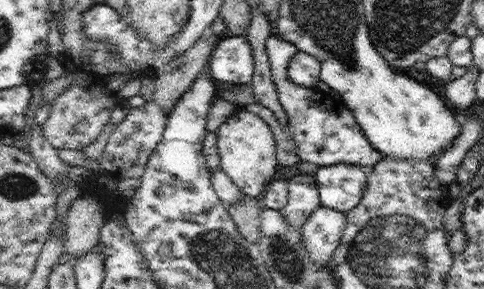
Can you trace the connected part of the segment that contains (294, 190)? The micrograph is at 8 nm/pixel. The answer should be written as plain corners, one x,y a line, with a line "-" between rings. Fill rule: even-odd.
296,171
296,175
287,180
287,188
288,202
278,211
289,227
301,229
307,218
321,206
315,174

